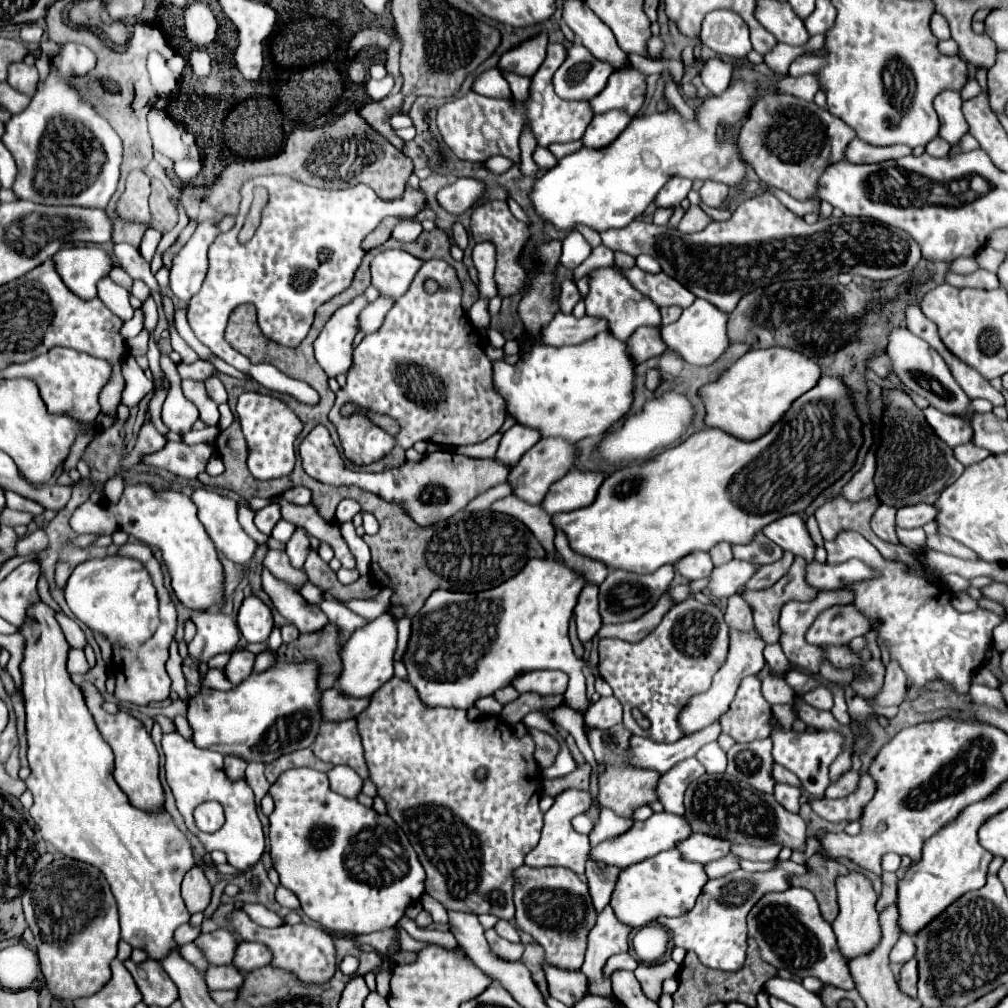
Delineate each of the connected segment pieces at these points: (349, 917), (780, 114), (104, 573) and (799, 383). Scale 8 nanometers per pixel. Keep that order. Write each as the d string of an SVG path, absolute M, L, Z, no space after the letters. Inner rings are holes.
M290 769L286 773L280 775L280 779L270 787L270 795L274 797L274 811L270 815L270 855L272 855L272 861L274 861L274 869L278 871L280 875L280 885L290 889L298 901L300 901L300 909L312 919L316 921L318 925L326 927L328 931L338 931L338 933L354 933L354 935L360 935L360 933L372 933L372 931L382 931L382 929L390 929L396 925L396 921L404 915L406 907L416 903L422 893L424 893L424 879L426 879L426 873L424 873L424 867L420 865L406 833L388 817L388 815L378 815L374 809L368 809L364 805L360 805L356 799L346 799L338 793L334 793L328 785L328 777L326 773L320 773L320 771L314 771L314 769ZM316 833L328 833L328 835L322 835L320 839L316 839Z
M764 95L740 129L740 151L766 185L804 201L814 193L814 185L824 169L844 159L850 139L854 139L854 131L828 109L820 109L812 101L798 101L796 97Z
M116 555L84 561L74 567L64 593L72 613L92 631L104 633L112 643L122 641L124 645L140 645L158 629L156 589L140 561Z
M786 347L752 349L728 371L724 371L716 383L702 387L700 397L706 405L704 423L708 427L718 427L738 439L752 441L762 433L768 433L770 427L778 423L790 409L790 405L818 383L820 373L822 371L816 359L804 353Z

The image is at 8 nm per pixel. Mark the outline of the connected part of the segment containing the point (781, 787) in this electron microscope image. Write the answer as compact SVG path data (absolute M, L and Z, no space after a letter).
M776 783L774 785L774 797L782 807L786 807L792 813L798 813L798 809L800 809L800 803L798 803L800 789L798 787L792 787L786 783Z

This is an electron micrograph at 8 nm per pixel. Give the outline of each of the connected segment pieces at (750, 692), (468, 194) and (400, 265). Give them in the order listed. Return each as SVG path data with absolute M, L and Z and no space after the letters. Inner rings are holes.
M746 677L732 701L732 707L720 717L722 733L734 737L738 743L764 739L770 735L770 703L762 697L760 679Z
M456 179L452 185L446 185L438 191L436 201L442 209L452 215L460 215L470 209L476 199L484 193L484 185L474 179Z
M400 249L382 251L378 253L378 257L374 257L370 265L372 285L380 289L380 295L390 295L398 299L402 297L402 293L406 293L420 265L422 261L406 251L400 251Z

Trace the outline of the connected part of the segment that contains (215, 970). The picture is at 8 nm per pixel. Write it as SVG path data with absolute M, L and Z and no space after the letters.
M234 965L224 967L208 967L206 971L206 985L208 989L240 989L244 983L244 973L238 971Z

